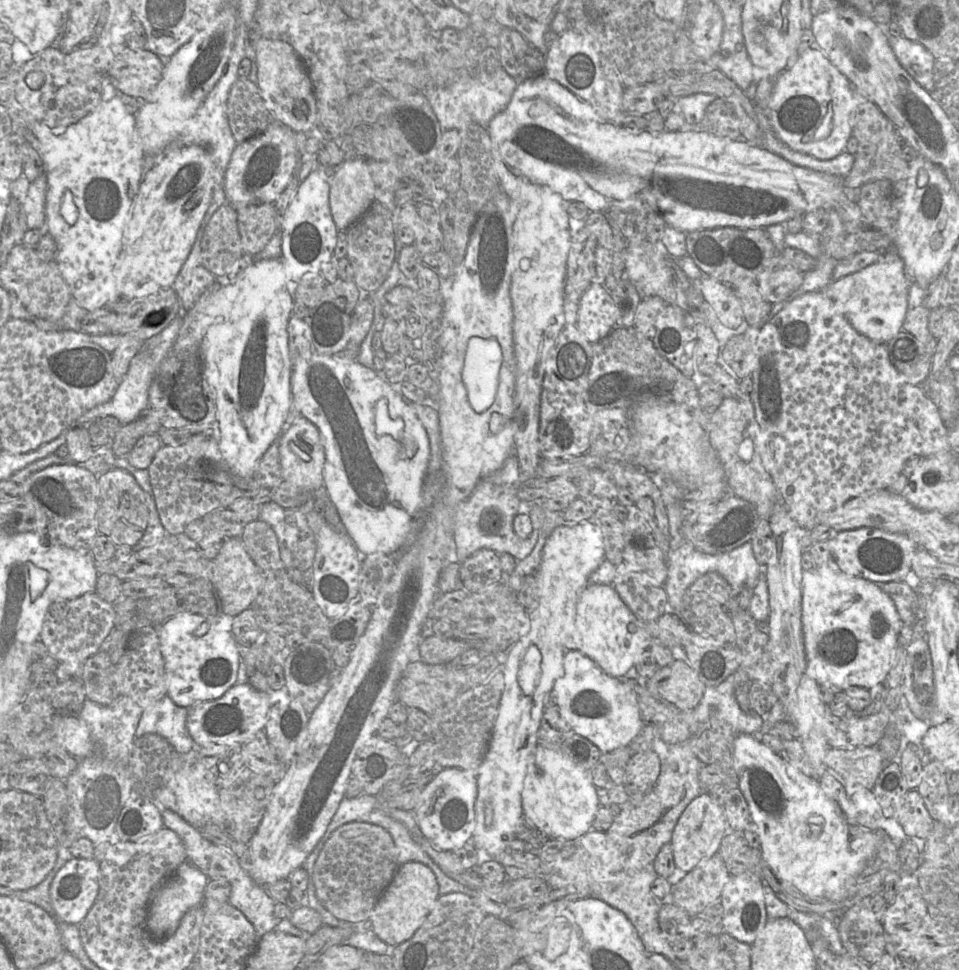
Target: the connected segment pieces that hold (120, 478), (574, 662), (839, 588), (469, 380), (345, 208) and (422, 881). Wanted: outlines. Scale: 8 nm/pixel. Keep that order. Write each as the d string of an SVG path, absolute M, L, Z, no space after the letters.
M111 468L98 475L97 529L118 545L133 547L143 536L147 527L149 510L145 493L135 478L126 470Z
M579 651L566 652L563 675L555 681L552 692L561 716L574 733L588 739L599 748L601 753L629 745L645 724L640 717L639 708L631 688L623 683L620 678L606 674L592 659Z
M829 565L816 566L815 568L803 571L802 576L802 630L804 636L804 646L807 659L807 675L815 680L819 685L831 685L834 688L844 691L851 686L859 686L871 689L875 685L883 682L891 668L893 654L898 645L898 636L901 630L902 621L899 617L896 606L892 598L880 587L880 584L872 581L846 575L835 567Z
M472 337L468 341L463 380L468 392L469 403L477 413L483 413L488 410L496 397L501 364L502 352L495 340Z
M351 159L332 172L328 200L331 219L338 231L345 231L377 201L375 179L364 161Z
M408 862L397 871L373 908L369 920L376 936L393 948L409 940L425 921L440 896L433 872L419 862Z

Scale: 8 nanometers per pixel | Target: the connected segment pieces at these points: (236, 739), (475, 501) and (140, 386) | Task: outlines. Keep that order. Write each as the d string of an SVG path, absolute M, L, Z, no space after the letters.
M247 682L235 684L221 697L197 702L188 709L186 727L195 747L215 744L246 744L264 730L270 710L270 691L255 690Z
M513 453L499 470L481 480L470 496L458 506L454 515L453 539L459 562L465 561L480 549L491 549L498 554L509 553L518 561L531 554L540 530L534 530L529 538L521 539L513 529L521 502L517 494L519 485L520 466Z
M182 314L177 316L168 326L159 334L145 341L142 349L133 357L130 362L122 382L119 384L114 396L107 402L100 404L81 416L76 426L87 427L91 422L105 416L115 417L122 425L132 422L137 415L148 408L148 390L159 365L166 357L182 324Z

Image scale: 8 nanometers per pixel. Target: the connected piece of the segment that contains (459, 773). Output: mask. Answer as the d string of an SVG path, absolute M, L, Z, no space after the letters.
M443 768L423 789L415 809L415 819L422 836L441 851L455 851L472 839L476 824L477 798L475 773L459 768Z

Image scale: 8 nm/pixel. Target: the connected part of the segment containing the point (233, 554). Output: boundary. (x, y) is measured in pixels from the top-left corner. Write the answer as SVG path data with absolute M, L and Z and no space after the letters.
M228 538L212 561L214 564L213 585L221 602L221 611L234 617L251 607L262 588L263 577L246 552L241 539Z

